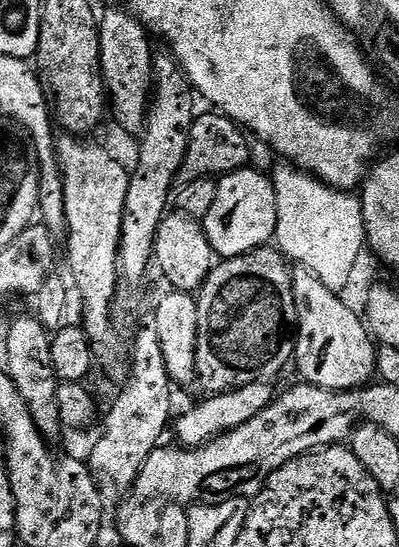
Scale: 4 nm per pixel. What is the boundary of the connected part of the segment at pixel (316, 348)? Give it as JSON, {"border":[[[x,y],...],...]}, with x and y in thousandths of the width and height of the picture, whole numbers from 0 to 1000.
{"border":[[[752,486],[732,492],[734,536],[739,537],[739,567],[744,569],[744,612],[734,638],[734,658],[744,665],[744,680],[757,697],[817,709],[832,717],[882,717],[917,707],[920,698],[937,693],[945,678],[945,640],[940,627],[912,583],[895,578],[855,550],[857,543],[832,534],[799,508],[779,501],[779,494]]]}

